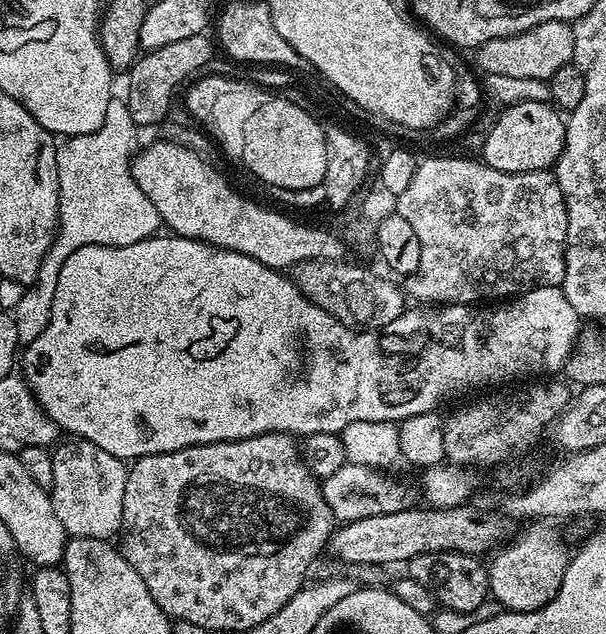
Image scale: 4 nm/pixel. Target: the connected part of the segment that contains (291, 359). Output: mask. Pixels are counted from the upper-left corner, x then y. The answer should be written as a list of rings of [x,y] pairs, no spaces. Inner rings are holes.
[[[150,237],[132,243],[126,247],[100,247],[99,245],[87,245],[83,249],[75,249],[75,253],[71,253],[71,257],[67,257],[63,261],[63,269],[59,269],[59,281],[55,285],[55,297],[51,305],[51,317],[47,321],[47,329],[39,337],[35,337],[35,341],[31,341],[23,351],[19,359],[19,367],[22,367],[23,378],[33,393],[33,398],[37,400],[38,407],[47,416],[50,423],[53,423],[62,432],[65,431],[66,436],[76,437],[77,439],[85,439],[89,443],[99,445],[99,449],[107,449],[107,453],[111,453],[115,458],[122,461],[136,461],[142,459],[145,455],[158,455],[159,453],[167,453],[168,451],[181,451],[184,447],[198,447],[204,443],[228,443],[238,439],[249,439],[253,435],[267,435],[270,433],[288,433],[294,437],[306,437],[313,434],[331,434],[333,432],[341,433],[345,426],[351,425],[355,421],[367,422],[383,422],[391,424],[400,424],[402,419],[418,415],[419,413],[427,413],[428,411],[437,411],[439,405],[448,395],[453,395],[456,391],[461,391],[465,386],[469,387],[485,387],[488,383],[509,383],[512,379],[521,379],[524,375],[533,375],[529,377],[545,377],[548,371],[560,372],[568,362],[570,356],[574,354],[573,342],[575,344],[579,339],[579,328],[577,322],[579,316],[577,311],[571,305],[571,301],[567,301],[560,287],[534,287],[531,291],[526,291],[516,297],[510,298],[504,304],[505,311],[477,311],[481,309],[470,310],[465,305],[445,305],[440,309],[421,309],[425,311],[406,310],[405,314],[399,316],[395,321],[391,321],[391,325],[387,325],[384,329],[376,332],[366,331],[364,329],[354,329],[344,327],[333,315],[324,311],[321,307],[317,307],[301,294],[301,290],[293,284],[292,278],[285,279],[280,270],[260,263],[258,259],[253,259],[250,255],[241,255],[238,251],[222,251],[218,248],[211,247],[207,243],[200,243],[197,239],[183,239],[180,237],[168,237],[169,239],[161,239],[162,237]]]

